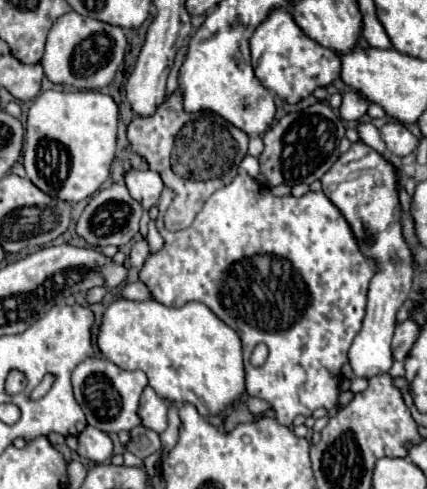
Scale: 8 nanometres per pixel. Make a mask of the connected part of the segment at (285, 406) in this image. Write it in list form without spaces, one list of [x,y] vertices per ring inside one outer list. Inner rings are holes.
[[[243,171],[205,201],[189,229],[173,233],[163,227],[163,215],[171,201],[173,191],[165,187],[157,217],[157,229],[165,239],[165,247],[157,255],[149,255],[139,273],[153,299],[173,307],[189,301],[205,303],[223,323],[235,329],[243,345],[245,389],[249,395],[269,401],[281,425],[289,427],[297,415],[311,417],[319,407],[333,409],[339,397],[341,367],[347,361],[351,341],[361,329],[367,289],[379,269],[375,259],[361,253],[343,213],[323,191],[309,191],[301,197],[275,197]],[[257,343],[269,347],[267,363],[261,367],[249,363]]]

